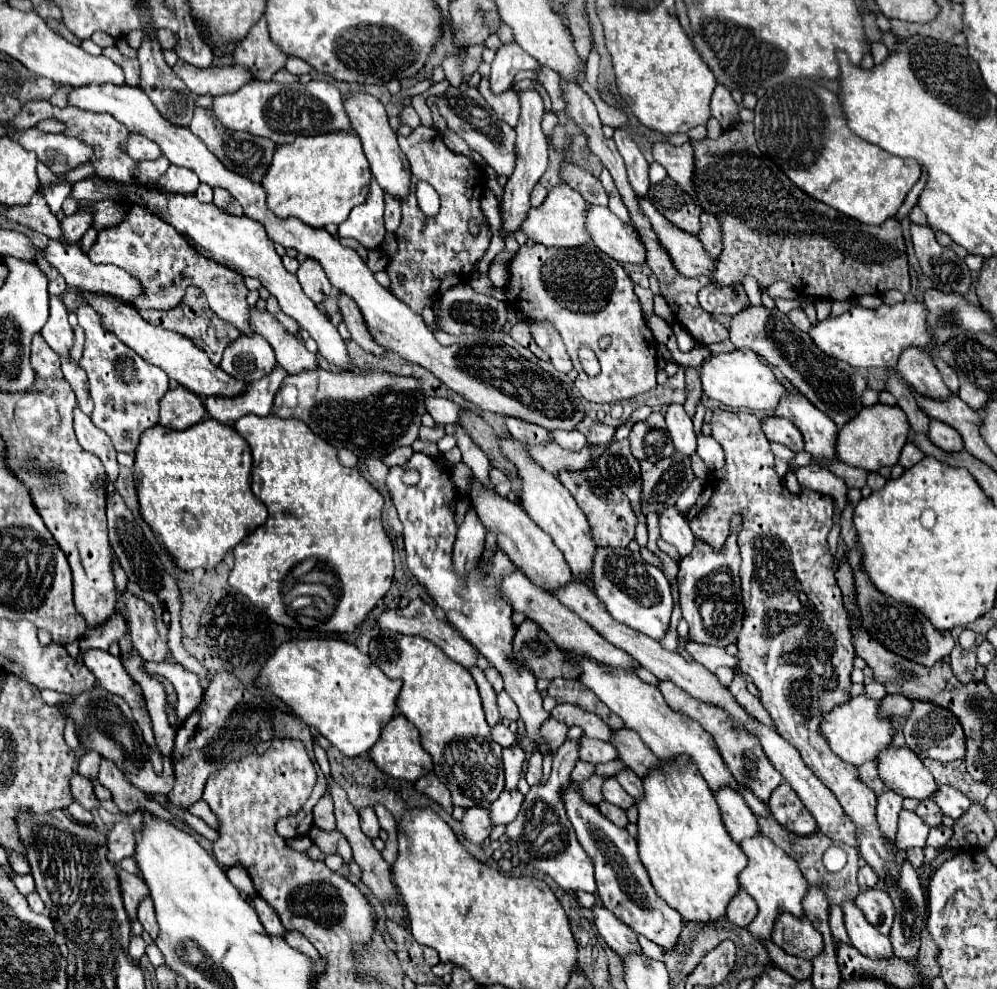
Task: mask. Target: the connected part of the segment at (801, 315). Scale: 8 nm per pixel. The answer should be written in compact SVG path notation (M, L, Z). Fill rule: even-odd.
M793 310L793 312L789 314L789 318L791 318L791 322L793 322L799 330L809 332L809 326L813 326L813 324L809 322L809 318L805 316L805 312L803 312L803 310Z

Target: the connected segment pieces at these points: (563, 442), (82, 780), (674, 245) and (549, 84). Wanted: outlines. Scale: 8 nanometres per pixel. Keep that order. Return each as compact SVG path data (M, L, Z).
M555 430L553 432L553 440L561 446L561 448L565 448L565 450L573 450L573 452L577 452L577 450L581 450L585 444L587 444L587 438L581 434L581 432L577 432L577 430Z
M73 774L73 778L71 778L71 794L73 794L73 800L79 802L85 810L93 810L99 804L97 798L95 798L91 780L85 778L85 776Z
M637 196L637 204L641 206L641 214L649 218L653 232L657 234L661 246L665 246L665 252L669 254L675 266L713 266L715 264L715 260L709 258L707 252L703 250L697 236L687 234L677 226L673 226L665 216L657 212L657 208L649 200Z
M539 66L537 74L537 82L541 82L553 102L553 112L559 114L563 110L563 98L561 98L561 88L559 88L559 76L555 74L555 70L549 70L545 66Z

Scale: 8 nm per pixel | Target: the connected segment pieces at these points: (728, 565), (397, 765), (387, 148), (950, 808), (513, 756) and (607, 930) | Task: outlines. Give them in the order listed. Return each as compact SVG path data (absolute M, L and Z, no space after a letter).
M695 540L695 548L679 562L679 594L681 612L689 624L691 638L699 644L711 644L725 648L737 642L743 622L741 582L739 582L739 554L733 554L731 546L715 552L705 540Z
M401 714L391 718L383 730L381 730L381 738L377 740L377 744L371 748L369 756L373 758L373 762L377 762L377 768L385 770L389 776L393 778L401 778L401 780L409 780L415 782L417 778L429 774L433 770L433 760L429 758L429 754L425 754L425 750L421 748L419 742L419 732L417 728L407 722Z
M351 92L349 96L345 96L343 106L345 106L345 112L347 112L349 120L351 120L351 128L361 138L363 152L365 152L365 156L369 160L373 178L393 198L397 198L397 200L405 198L407 192L409 192L409 178L411 178L409 162L407 162L405 154L401 152L401 148L397 144L397 134L391 130L391 126L387 122L385 106L381 104L381 100L377 100L375 96L367 94L367 92Z
M939 786L937 794L933 794L933 802L941 808L943 814L955 820L961 818L961 814L971 806L971 800L953 786Z
M519 746L503 748L503 766L505 766L505 788L513 790L517 788L517 782L521 778L521 764L525 760L525 754Z
M593 906L591 912L593 912L597 932L609 944L609 948L613 948L617 954L641 952L637 934L627 924L621 924L621 920L615 918L605 906Z

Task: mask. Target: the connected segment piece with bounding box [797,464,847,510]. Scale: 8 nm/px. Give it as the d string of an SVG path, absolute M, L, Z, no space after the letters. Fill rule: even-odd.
M809 464L809 466L803 466L797 470L797 480L803 488L809 488L809 490L819 490L823 494L829 494L835 498L835 502L839 504L839 508L843 510L845 506L845 492L847 492L847 486L841 478L833 476L829 470L825 468L819 468L815 464Z

